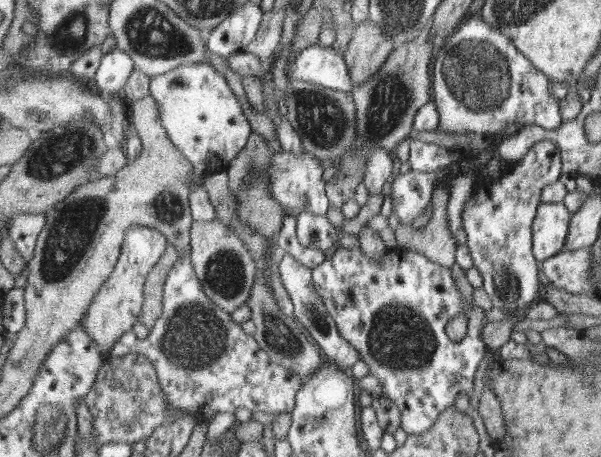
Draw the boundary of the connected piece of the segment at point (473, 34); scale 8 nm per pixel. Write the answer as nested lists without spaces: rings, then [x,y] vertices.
[[[478,16],[464,20],[434,54],[433,101],[441,119],[439,129],[456,135],[468,132],[478,133],[489,139],[495,138],[500,135],[505,124],[515,124],[515,122],[523,126],[535,125],[544,130],[556,130],[561,126],[558,100],[548,92],[548,77],[536,69],[507,36]]]

